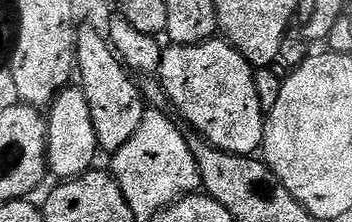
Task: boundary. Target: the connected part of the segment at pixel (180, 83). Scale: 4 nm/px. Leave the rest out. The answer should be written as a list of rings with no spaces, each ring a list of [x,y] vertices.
[[[214,39],[198,45],[170,44],[161,55],[159,80],[165,88],[165,94],[169,96],[169,105],[181,112],[180,120],[185,120],[192,132],[206,137],[216,149],[248,157],[256,154],[265,144],[267,116],[266,110],[259,103],[259,95],[255,92],[254,72],[254,66],[249,64],[248,59],[234,45],[224,39]]]

